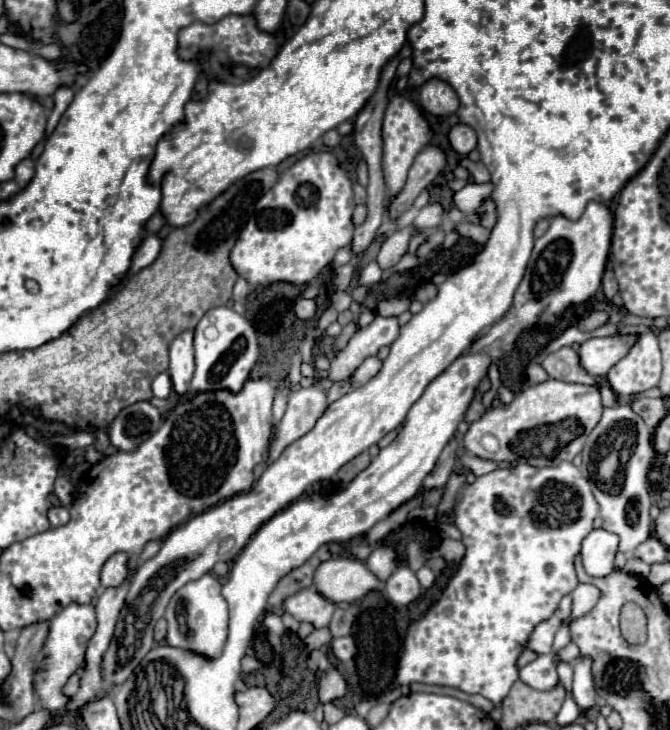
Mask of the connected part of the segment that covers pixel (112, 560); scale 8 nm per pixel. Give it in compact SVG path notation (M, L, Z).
M115 553L107 559L101 571L101 585L103 587L119 587L129 577L129 555L127 553Z

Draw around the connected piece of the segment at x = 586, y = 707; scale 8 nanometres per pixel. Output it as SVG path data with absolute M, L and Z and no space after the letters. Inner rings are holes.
M579 655L573 663L571 695L581 711L591 711L597 705L597 689L591 673L591 657L587 655Z

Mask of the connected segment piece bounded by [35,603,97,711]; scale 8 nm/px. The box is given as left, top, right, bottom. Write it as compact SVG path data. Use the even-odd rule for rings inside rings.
M71 603L69 607L65 607L61 613L57 613L51 619L49 637L45 641L45 647L43 647L45 659L39 663L39 671L35 673L35 689L37 689L39 703L43 709L61 711L67 705L67 697L61 693L61 689L63 689L65 681L69 679L69 675L85 663L83 653L85 653L87 643L93 637L95 629L97 629L97 617L95 617L93 605Z

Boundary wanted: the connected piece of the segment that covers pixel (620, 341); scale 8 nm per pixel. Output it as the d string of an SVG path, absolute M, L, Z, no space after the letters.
M619 335L587 339L579 347L579 363L589 375L603 377L629 351L633 343L635 337L619 337Z

